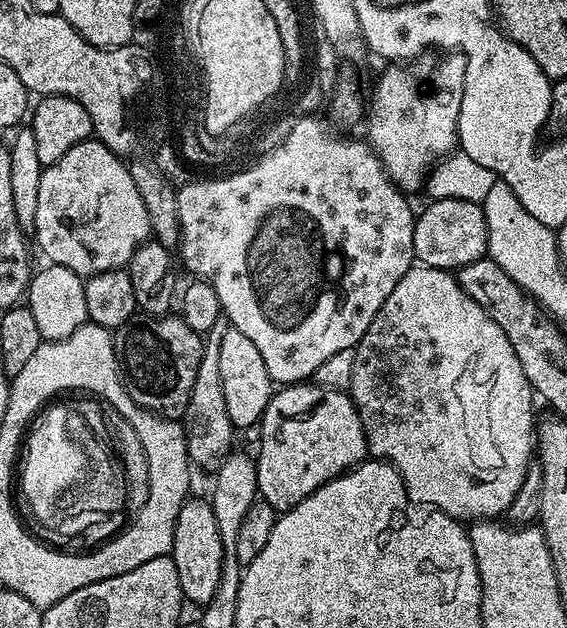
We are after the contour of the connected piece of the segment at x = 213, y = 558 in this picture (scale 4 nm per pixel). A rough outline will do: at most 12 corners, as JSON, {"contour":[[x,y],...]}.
{"contour":[[210,500],[177,515],[170,557],[188,602],[217,595],[223,544]]}

